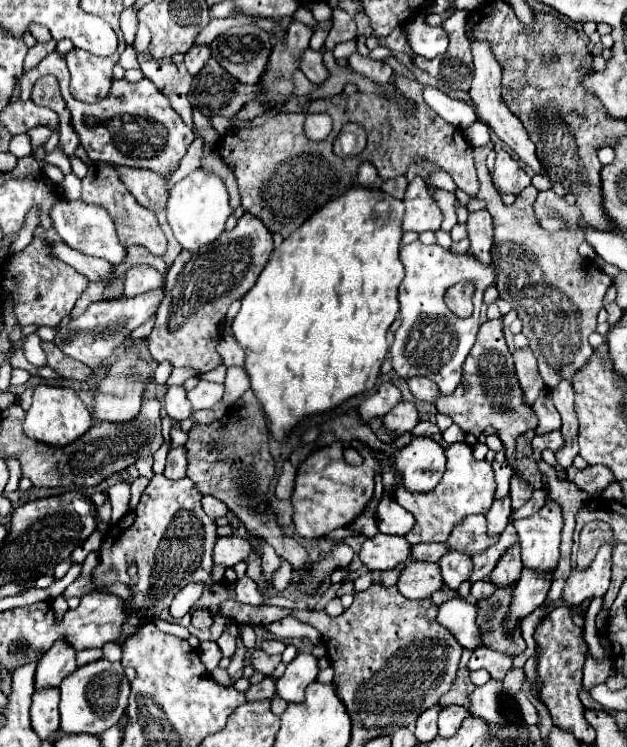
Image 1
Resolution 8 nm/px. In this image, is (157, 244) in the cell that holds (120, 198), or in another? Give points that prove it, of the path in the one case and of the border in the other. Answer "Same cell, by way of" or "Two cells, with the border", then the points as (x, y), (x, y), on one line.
Same cell, by way of (125, 220)

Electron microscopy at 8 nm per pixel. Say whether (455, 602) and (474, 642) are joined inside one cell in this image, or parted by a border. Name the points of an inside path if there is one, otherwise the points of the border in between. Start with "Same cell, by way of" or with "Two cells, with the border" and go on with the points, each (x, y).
Same cell, by way of (468, 623)

